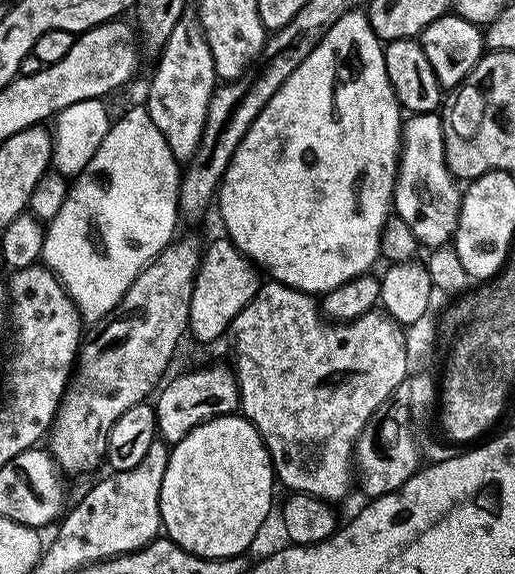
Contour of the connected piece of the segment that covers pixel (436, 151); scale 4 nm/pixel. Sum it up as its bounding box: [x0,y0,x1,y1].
[394,113,463,247]

